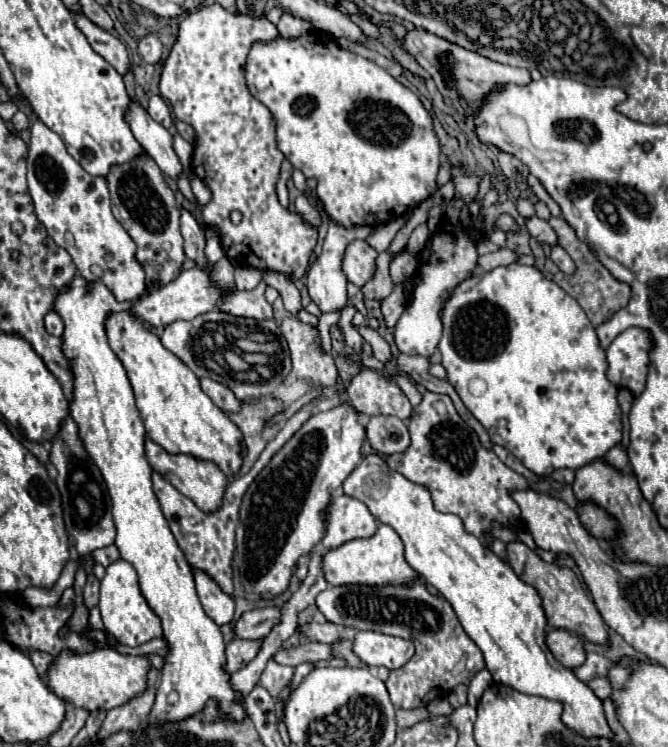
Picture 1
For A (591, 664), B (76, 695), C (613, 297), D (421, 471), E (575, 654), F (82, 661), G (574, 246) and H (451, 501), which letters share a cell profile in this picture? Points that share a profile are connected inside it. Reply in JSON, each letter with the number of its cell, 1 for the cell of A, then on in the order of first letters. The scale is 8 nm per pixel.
{"A":1,"B":2,"C":3,"D":4,"E":5,"F":2,"G":3,"H":4}

